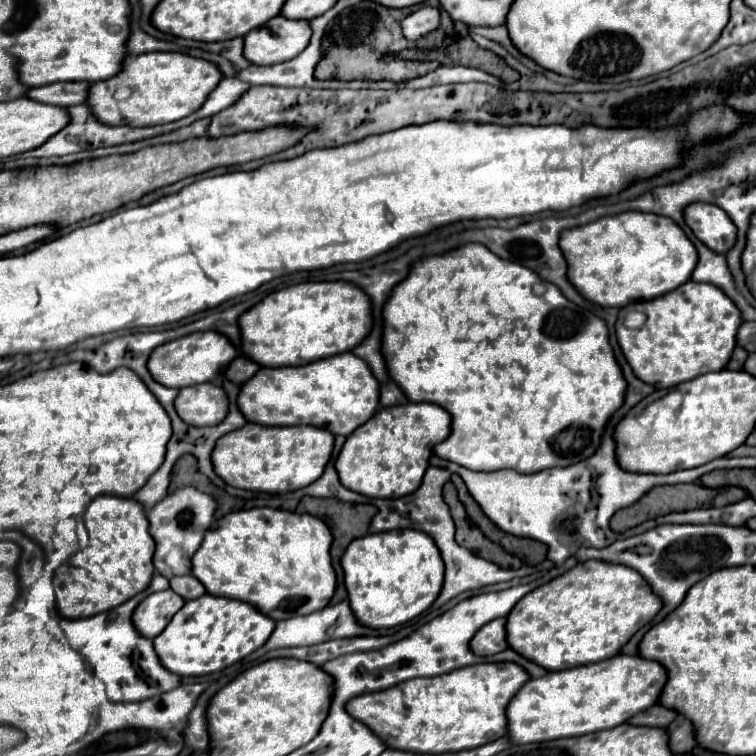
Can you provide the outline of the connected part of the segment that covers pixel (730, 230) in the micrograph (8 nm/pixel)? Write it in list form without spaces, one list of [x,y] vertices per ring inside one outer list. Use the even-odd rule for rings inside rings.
[[[693,202],[685,208],[683,216],[693,234],[713,252],[725,254],[733,248],[737,228],[733,228],[733,222],[719,206],[709,202]]]

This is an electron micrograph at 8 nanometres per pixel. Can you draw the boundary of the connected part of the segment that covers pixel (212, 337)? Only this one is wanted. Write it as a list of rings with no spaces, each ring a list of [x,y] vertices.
[[[207,330],[207,332],[193,332],[185,338],[177,338],[173,342],[161,344],[157,346],[147,362],[147,368],[151,368],[151,376],[153,380],[157,380],[159,384],[167,386],[167,388],[185,388],[185,386],[193,386],[193,384],[201,384],[201,382],[211,382],[217,380],[221,376],[221,372],[225,372],[225,368],[229,366],[229,362],[239,354],[239,350],[221,334]]]

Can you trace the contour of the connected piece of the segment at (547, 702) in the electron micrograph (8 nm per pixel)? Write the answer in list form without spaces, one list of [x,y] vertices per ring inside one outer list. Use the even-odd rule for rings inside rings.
[[[625,654],[587,666],[547,672],[537,680],[525,682],[509,702],[505,710],[507,738],[513,744],[533,744],[615,728],[653,706],[665,682],[667,672],[661,664]]]

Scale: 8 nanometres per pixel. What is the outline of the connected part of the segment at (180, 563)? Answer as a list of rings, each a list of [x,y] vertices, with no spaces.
[[[185,486],[171,496],[165,496],[149,512],[149,532],[155,540],[153,566],[155,570],[171,580],[173,576],[185,576],[191,572],[193,552],[201,546],[207,528],[211,526],[215,512],[215,500],[191,486]]]

